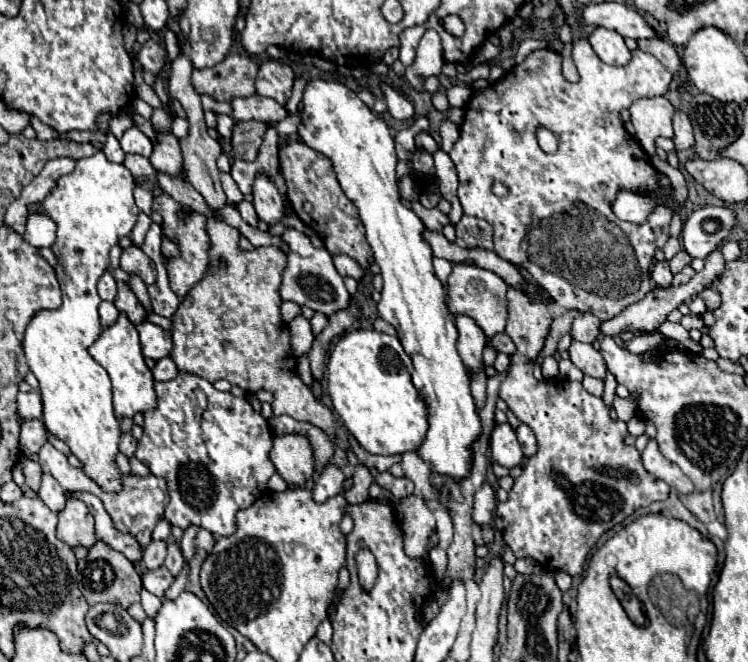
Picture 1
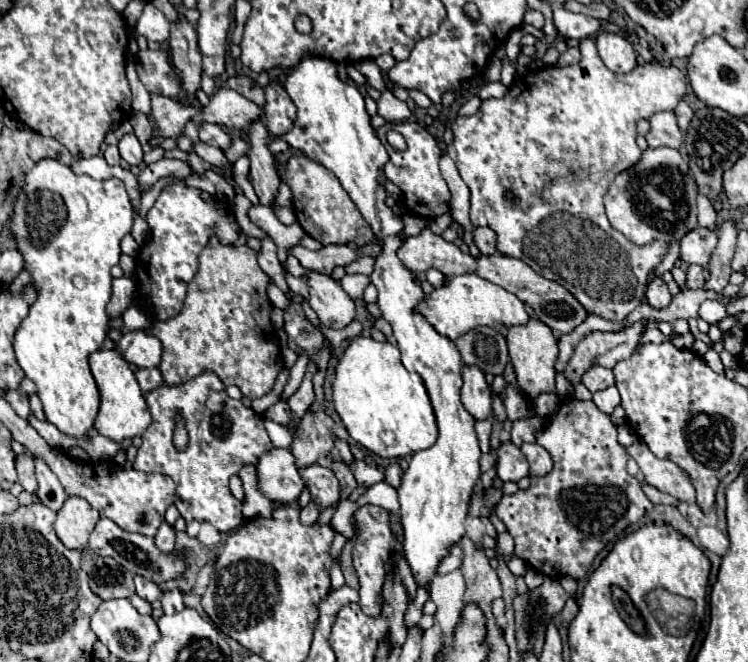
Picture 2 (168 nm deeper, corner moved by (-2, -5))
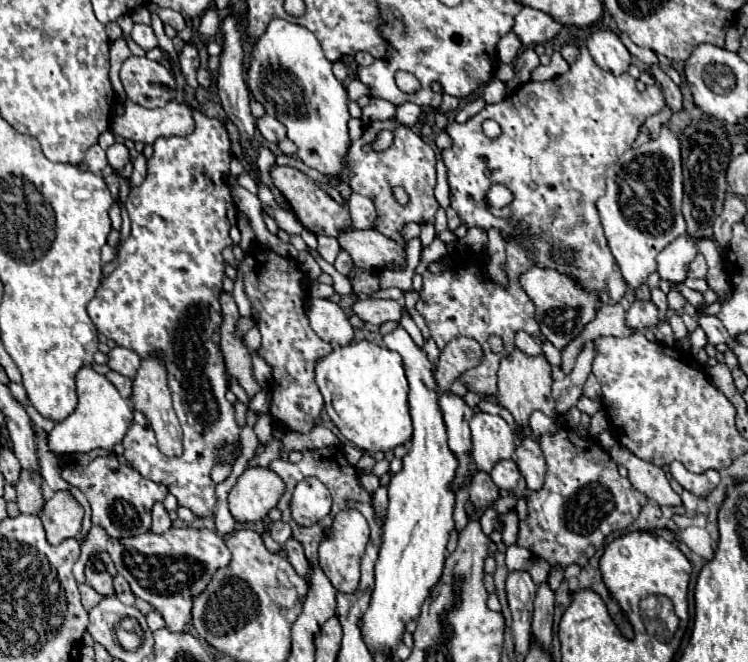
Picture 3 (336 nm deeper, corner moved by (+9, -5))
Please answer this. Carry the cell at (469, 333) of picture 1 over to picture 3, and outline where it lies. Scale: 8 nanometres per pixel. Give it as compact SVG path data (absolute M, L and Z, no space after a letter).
M444 391L444 395L440 395L440 407L448 429L448 445L460 459L458 475L454 479L454 489L458 489L460 485L466 483L466 475L474 471L474 463L470 459L472 441L470 441L470 427L468 427L468 421L472 419L474 411L468 407L464 397L454 395L450 391Z

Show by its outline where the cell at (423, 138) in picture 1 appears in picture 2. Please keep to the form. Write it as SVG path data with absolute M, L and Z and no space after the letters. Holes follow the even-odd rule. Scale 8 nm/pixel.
M403 121L403 123L385 123L383 127L379 127L377 131L377 137L381 139L383 147L387 149L389 153L389 161L385 163L383 167L383 173L389 181L393 181L401 191L403 191L403 197L405 197L405 205L417 213L419 217L423 219L435 219L443 213L449 211L449 199L451 199L451 193L447 189L447 183L443 181L441 177L441 171L439 171L439 157L441 157L441 149L437 145L437 141L433 139L433 135L421 127L417 121ZM387 131L399 131L405 141L407 141L407 149L403 153L397 153L391 149L391 145L387 143L385 135Z

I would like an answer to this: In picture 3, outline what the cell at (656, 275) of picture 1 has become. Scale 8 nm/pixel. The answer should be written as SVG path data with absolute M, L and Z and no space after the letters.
M634 301L626 313L626 323L634 329L654 329L660 321L660 311L652 301Z

